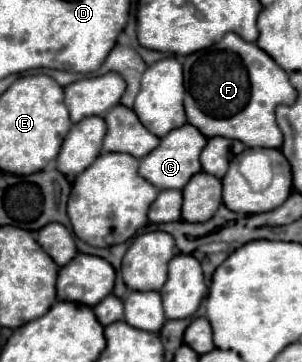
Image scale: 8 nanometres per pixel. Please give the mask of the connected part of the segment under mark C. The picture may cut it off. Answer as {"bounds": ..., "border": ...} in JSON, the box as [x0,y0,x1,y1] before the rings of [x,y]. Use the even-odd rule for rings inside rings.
{"bounds":[139,123,207,189],"border":[[[185,123],[183,127],[177,127],[165,137],[161,137],[159,147],[139,161],[139,175],[149,183],[153,183],[157,189],[183,189],[187,181],[201,171],[199,155],[205,143],[207,137],[201,135],[201,131],[197,131],[197,127],[193,127],[191,123]]]}

